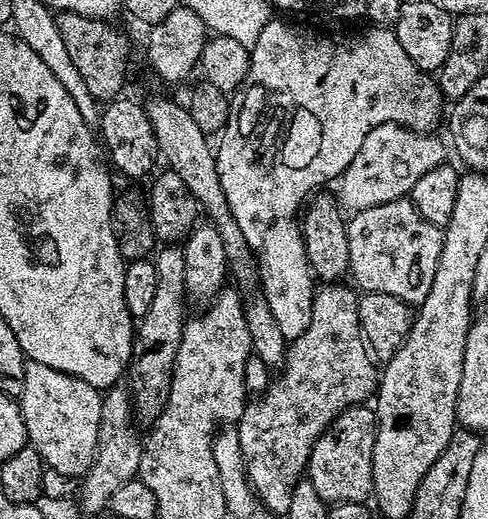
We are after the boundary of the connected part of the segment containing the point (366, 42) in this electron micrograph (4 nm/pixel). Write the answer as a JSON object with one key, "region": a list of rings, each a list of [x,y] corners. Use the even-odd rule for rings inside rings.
{"region":[[[269,20],[265,28],[261,28],[261,36],[257,36],[257,44],[250,47],[251,63],[249,72],[245,76],[241,93],[237,98],[237,105],[234,107],[231,119],[227,121],[227,127],[223,129],[221,137],[217,142],[215,150],[215,171],[221,180],[221,192],[225,192],[225,200],[229,204],[229,212],[233,212],[233,220],[237,220],[237,228],[241,228],[241,236],[249,240],[249,248],[255,255],[255,263],[259,266],[260,290],[263,298],[269,304],[270,311],[284,327],[284,337],[289,340],[299,338],[309,328],[309,320],[312,319],[312,300],[317,289],[316,279],[313,277],[310,264],[307,262],[306,245],[303,243],[303,231],[301,222],[297,215],[304,205],[305,199],[312,192],[326,187],[326,182],[334,183],[341,174],[345,172],[349,164],[352,163],[357,150],[365,141],[365,136],[381,124],[395,124],[405,126],[410,130],[431,132],[439,122],[439,109],[445,105],[445,99],[439,93],[439,83],[430,73],[421,71],[413,60],[409,60],[405,48],[401,48],[401,40],[397,40],[394,29],[385,26],[368,25],[360,34],[347,34],[344,38],[334,38],[331,34],[318,34],[315,30],[310,30],[310,25],[294,26],[294,21],[279,20],[275,22]]]}

